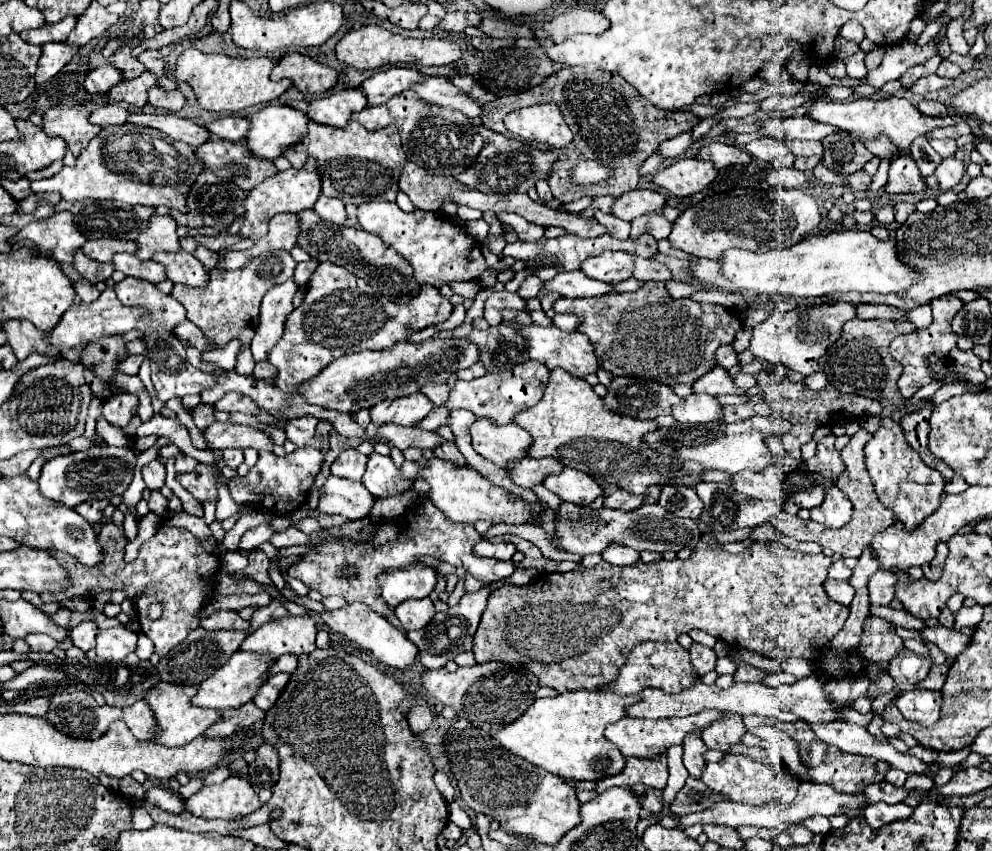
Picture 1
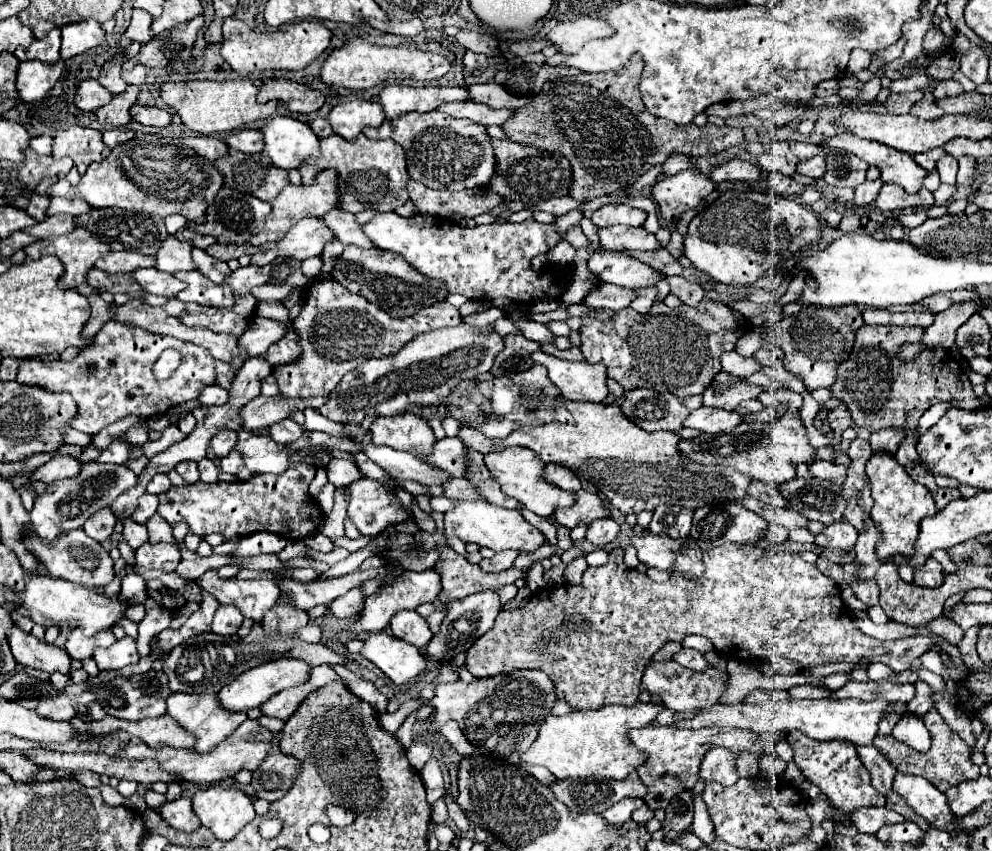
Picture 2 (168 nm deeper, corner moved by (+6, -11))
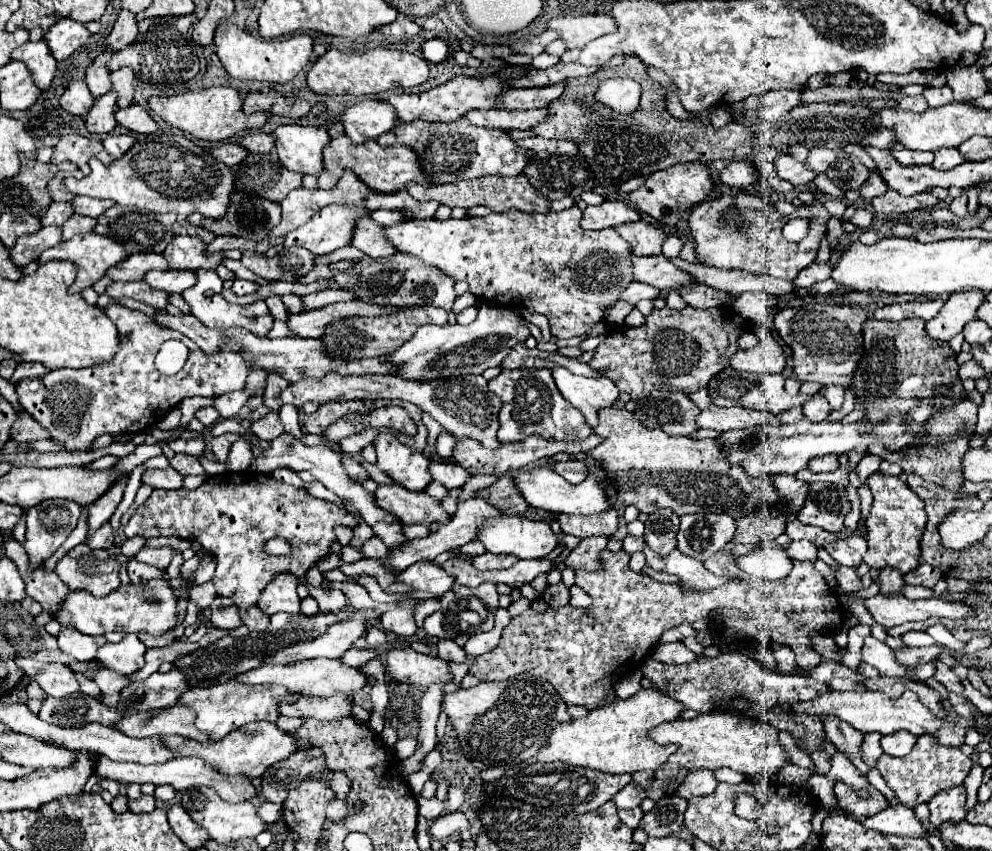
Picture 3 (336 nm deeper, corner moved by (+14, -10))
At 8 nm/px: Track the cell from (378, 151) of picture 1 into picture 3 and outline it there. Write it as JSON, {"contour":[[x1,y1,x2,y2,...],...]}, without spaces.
{"contour":[[340,136,340,138,334,138,330,142,330,146,326,146,324,158,326,158,326,170,318,176,320,188,334,188,344,170,352,170,354,174,358,174,358,178,362,178,362,182,366,182,366,186,370,186,378,192,398,192,398,190,404,190,410,182,420,182,424,186,434,184,422,172,416,152,406,146,386,146,384,148,376,140,366,142,366,146,358,146,358,144,352,144,352,140,348,136]]}

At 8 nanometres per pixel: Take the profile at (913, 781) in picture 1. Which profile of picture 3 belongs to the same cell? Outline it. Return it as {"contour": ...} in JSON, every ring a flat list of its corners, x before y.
{"contour":[[954,786,948,790,938,792,930,802,930,822,934,826,934,832,940,830,944,822,962,822,966,818,966,788]]}

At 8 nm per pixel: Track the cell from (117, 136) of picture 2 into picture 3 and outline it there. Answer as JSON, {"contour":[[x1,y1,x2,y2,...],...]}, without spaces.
{"contour":[[122,132,122,134,106,134,102,144,106,148,106,152,112,156,112,160,122,158,132,146,134,146,136,138,132,132]]}

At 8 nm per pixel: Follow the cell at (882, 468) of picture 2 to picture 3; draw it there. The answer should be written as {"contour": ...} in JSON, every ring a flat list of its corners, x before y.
{"contour":[[876,472,868,478,868,486,874,494,874,502,866,520,868,550,864,554,864,562,876,570,890,566,900,570,900,574,908,574,910,570,920,566,920,540,928,520,924,502,898,476,884,476]]}

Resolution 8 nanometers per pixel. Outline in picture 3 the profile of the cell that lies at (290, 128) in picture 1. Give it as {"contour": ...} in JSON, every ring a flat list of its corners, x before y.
{"contour":[[288,124,276,128,276,152,280,162,300,174,320,174,324,170,322,150,330,144,324,126,298,126]]}

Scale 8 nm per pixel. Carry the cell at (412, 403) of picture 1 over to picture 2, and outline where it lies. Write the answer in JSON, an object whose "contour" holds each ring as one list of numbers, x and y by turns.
{"contour":[[412,413,396,415,394,419,374,419,370,433,372,443,402,451,410,451,410,447,422,447,422,451,430,451,436,439,428,421]]}

